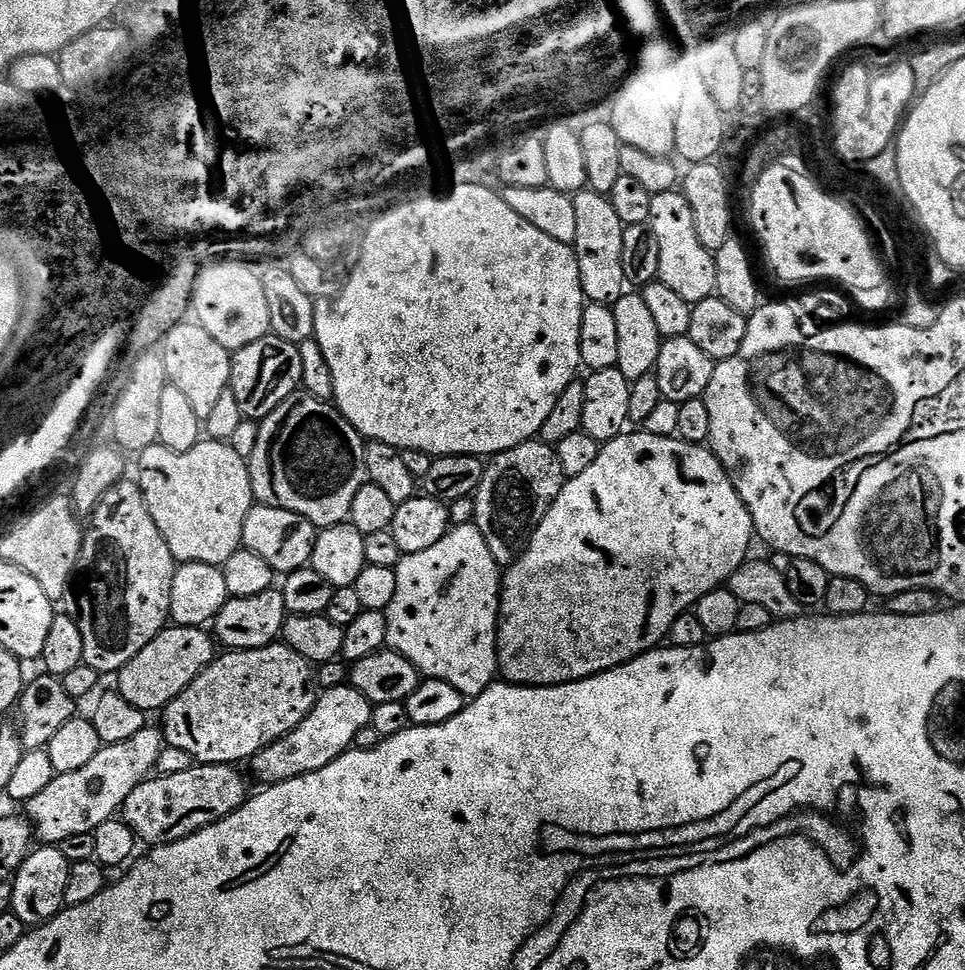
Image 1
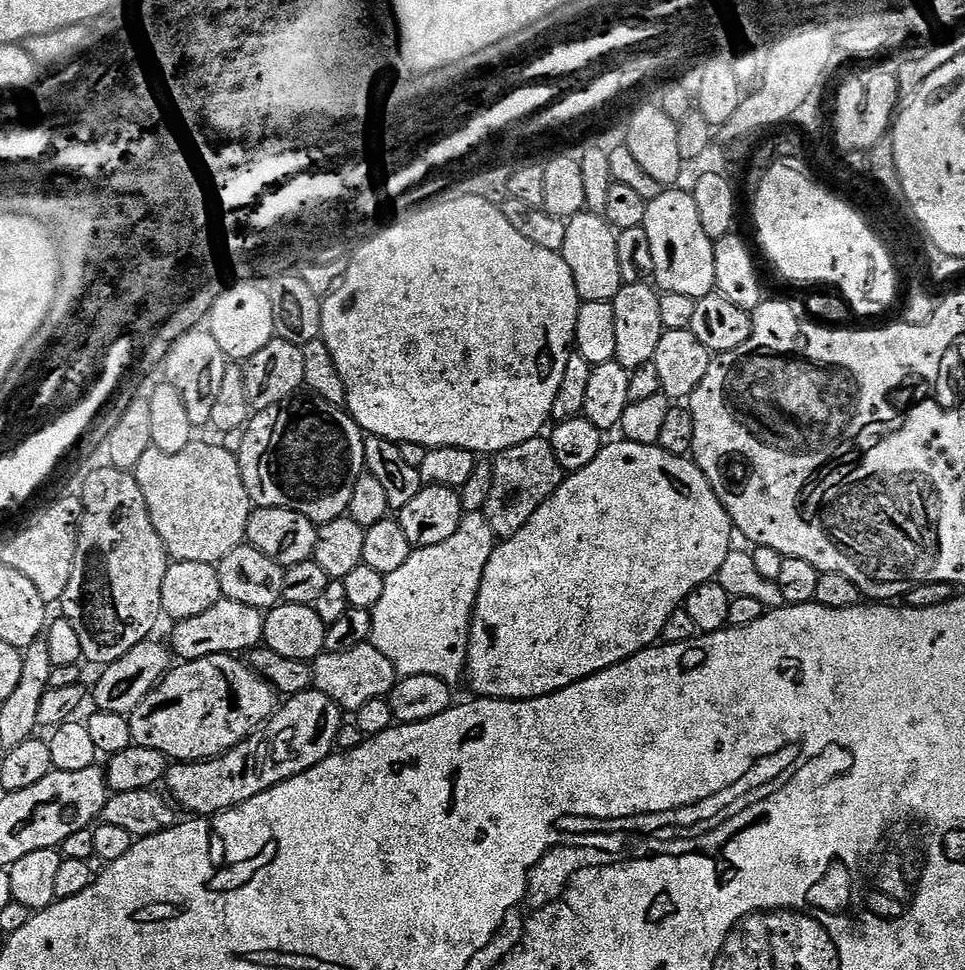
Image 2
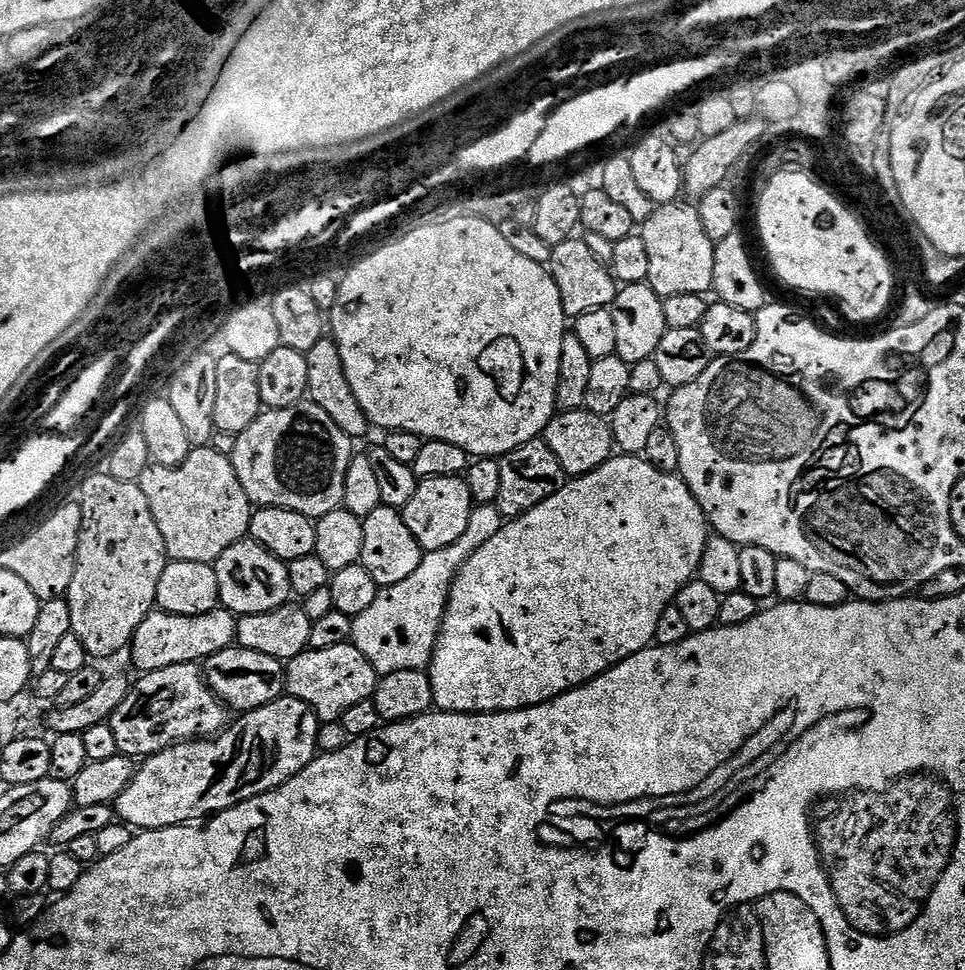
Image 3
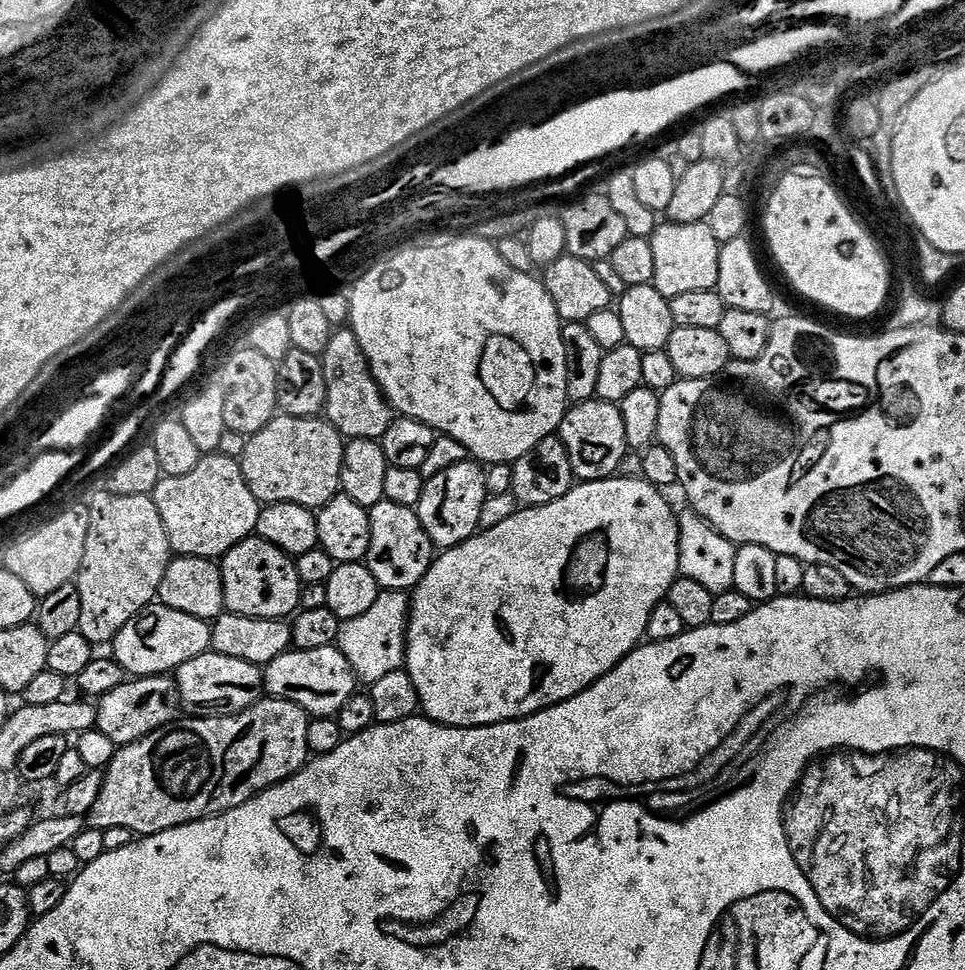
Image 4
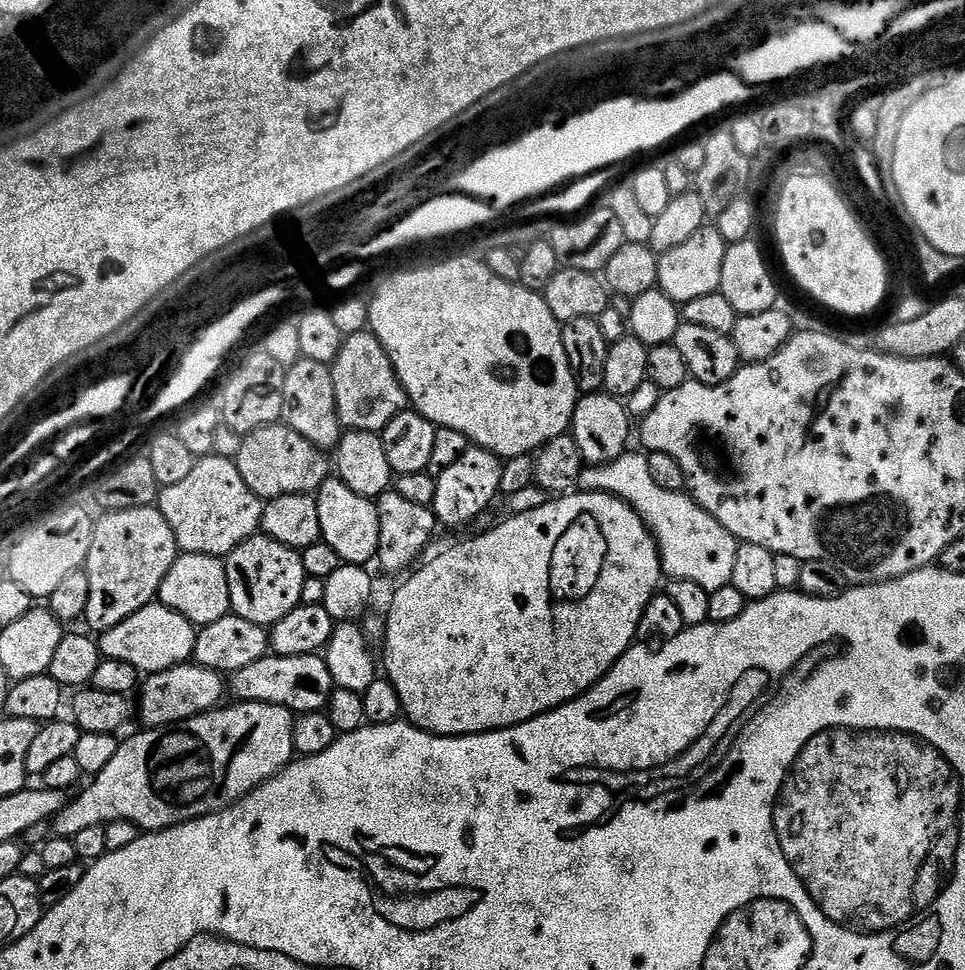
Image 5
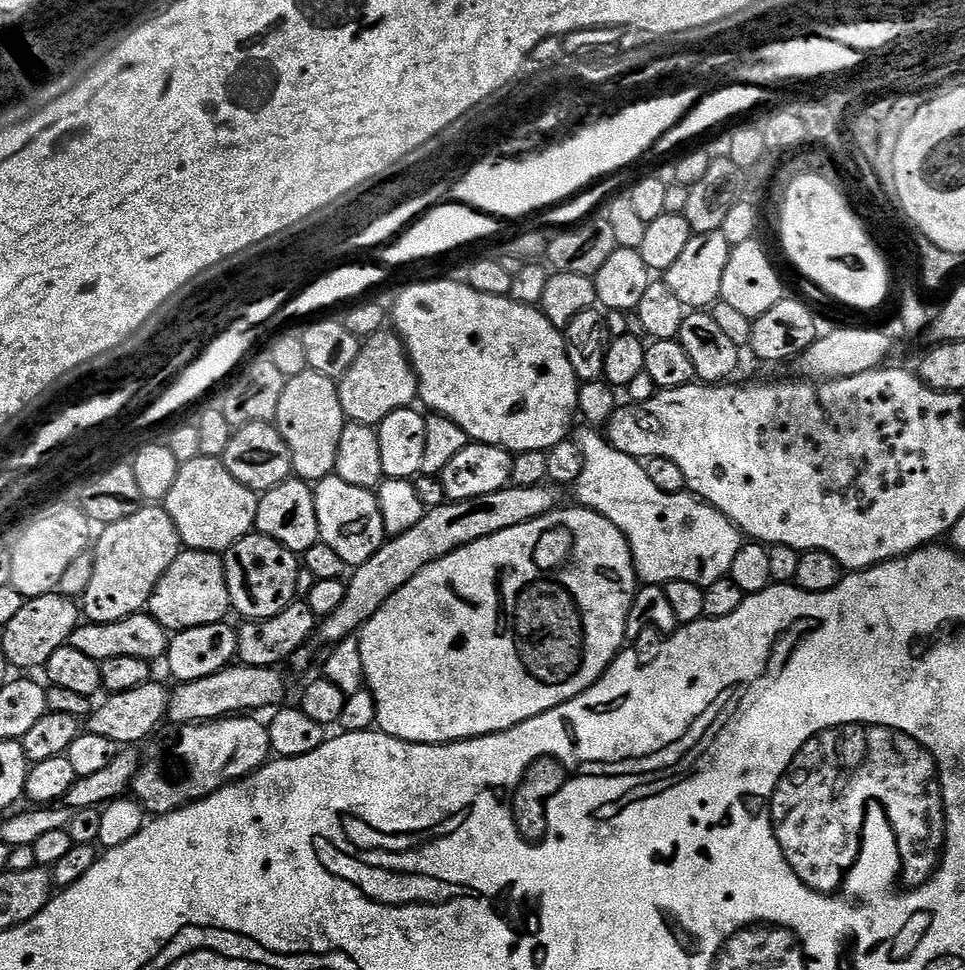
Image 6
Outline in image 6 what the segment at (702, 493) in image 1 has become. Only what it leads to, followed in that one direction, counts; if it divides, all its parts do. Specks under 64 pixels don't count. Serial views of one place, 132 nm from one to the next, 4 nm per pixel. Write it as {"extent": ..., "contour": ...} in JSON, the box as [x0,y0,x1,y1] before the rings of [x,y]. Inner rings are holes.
{"extent":[358,506,638,744],"contour":[[[561,506],[555,512],[548,512],[522,526],[498,530],[498,534],[478,538],[478,542],[470,542],[470,546],[462,546],[438,558],[438,562],[430,562],[430,566],[418,570],[418,574],[414,574],[402,590],[390,594],[378,614],[364,623],[358,633],[362,668],[365,685],[374,694],[378,706],[376,722],[379,731],[415,744],[453,744],[455,740],[473,740],[510,730],[546,710],[554,710],[554,706],[573,700],[591,684],[598,682],[600,675],[612,664],[612,659],[619,656],[625,647],[628,615],[638,591],[638,577],[628,540],[618,526],[594,510],[583,506],[571,507]]]}

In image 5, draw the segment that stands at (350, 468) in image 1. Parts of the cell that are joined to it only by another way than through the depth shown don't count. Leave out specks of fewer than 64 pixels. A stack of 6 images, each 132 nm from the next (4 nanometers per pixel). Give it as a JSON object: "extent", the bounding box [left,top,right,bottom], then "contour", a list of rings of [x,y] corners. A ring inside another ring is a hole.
{"extent":[234,423,330,502],"contour":[[[283,423],[272,424],[269,428],[260,428],[257,432],[247,433],[241,442],[241,450],[238,452],[234,463],[236,469],[242,474],[246,486],[254,490],[254,494],[267,502],[285,496],[286,494],[315,494],[319,492],[325,480],[330,476],[330,460],[321,449],[316,448],[302,434],[285,428]]]}

